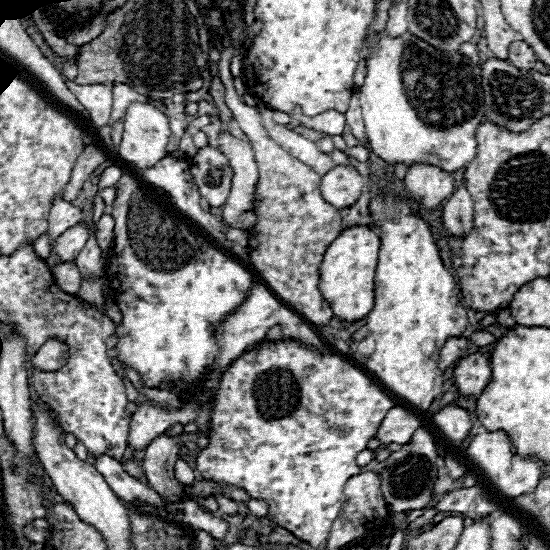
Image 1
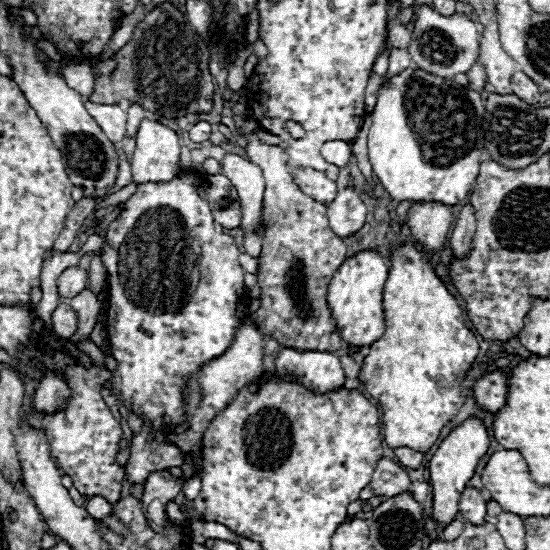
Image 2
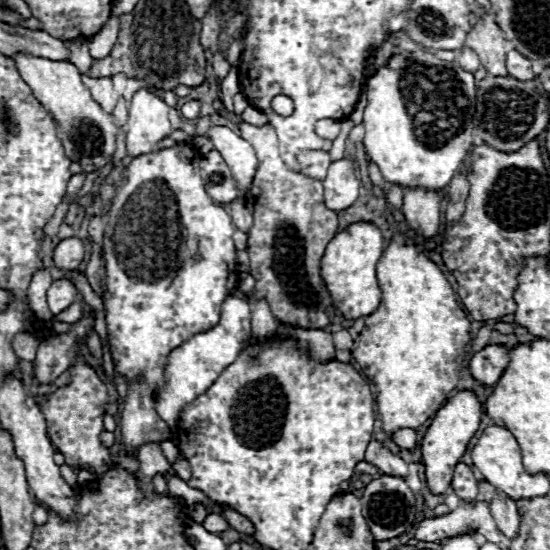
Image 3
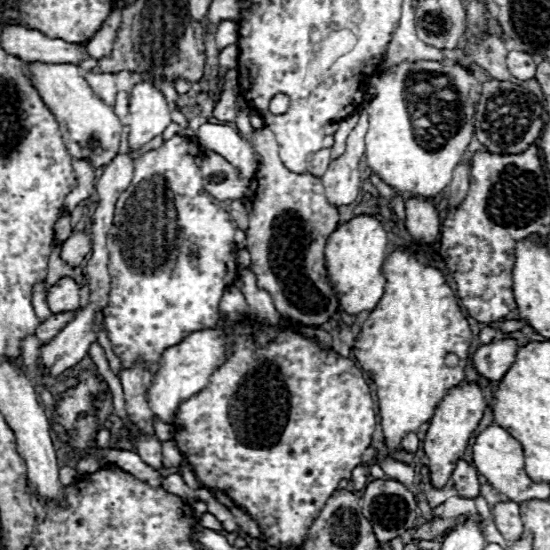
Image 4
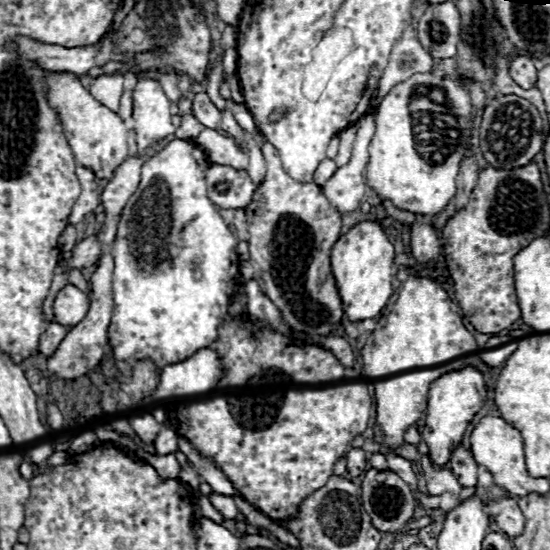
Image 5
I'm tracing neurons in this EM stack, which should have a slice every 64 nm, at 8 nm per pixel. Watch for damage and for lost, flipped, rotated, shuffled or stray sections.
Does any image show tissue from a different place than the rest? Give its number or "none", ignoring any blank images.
none

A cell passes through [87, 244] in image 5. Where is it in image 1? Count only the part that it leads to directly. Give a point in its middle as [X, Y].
[66, 247]

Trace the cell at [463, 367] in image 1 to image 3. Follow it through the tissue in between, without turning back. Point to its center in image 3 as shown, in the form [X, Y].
[487, 367]

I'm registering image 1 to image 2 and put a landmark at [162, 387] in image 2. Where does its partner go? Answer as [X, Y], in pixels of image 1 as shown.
[168, 341]

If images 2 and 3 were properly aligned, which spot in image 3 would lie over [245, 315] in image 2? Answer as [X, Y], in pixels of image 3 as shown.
[237, 292]

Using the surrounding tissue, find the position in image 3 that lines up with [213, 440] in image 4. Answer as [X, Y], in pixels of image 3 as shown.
[213, 440]

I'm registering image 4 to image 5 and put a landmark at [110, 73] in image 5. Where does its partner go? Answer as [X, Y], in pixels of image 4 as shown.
[108, 67]

